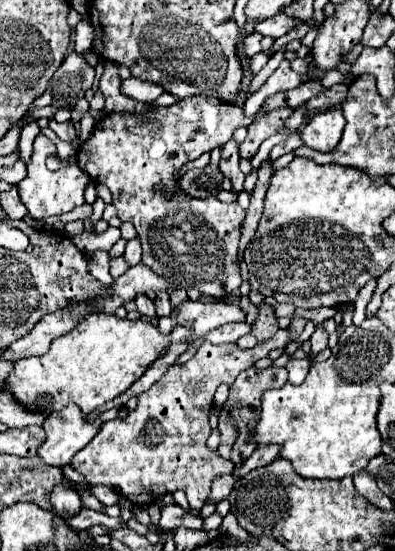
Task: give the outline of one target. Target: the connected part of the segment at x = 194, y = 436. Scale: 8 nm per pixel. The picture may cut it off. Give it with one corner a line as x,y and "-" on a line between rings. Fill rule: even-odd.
294,316
288,328
278,330
270,340
248,350
240,350
236,344
214,346
204,342
192,360
170,366
162,380
140,394
136,410
128,412
122,420
116,418
104,422
98,434
72,458
70,466
92,480
92,486
112,486
132,504
148,506
164,494
184,490
190,508
200,510
210,494
214,478
234,472
234,464
220,458
218,450
210,450
206,444
206,438
210,436
208,414
216,388
220,384
232,384
242,370
268,356
270,350
286,348
290,336
302,334
306,324
308,318

